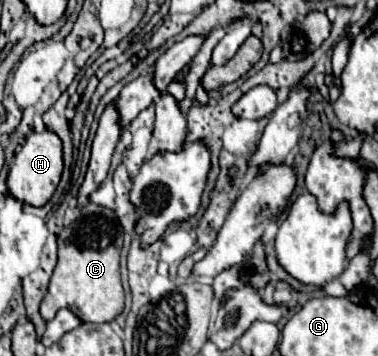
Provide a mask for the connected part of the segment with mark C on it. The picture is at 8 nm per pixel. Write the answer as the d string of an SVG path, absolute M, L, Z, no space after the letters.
M89 203L81 209L81 217L59 233L57 245L59 261L51 275L47 295L41 303L41 317L51 321L57 311L65 307L85 323L113 321L123 311L125 302L119 273L123 229L117 223L117 215L111 209Z

